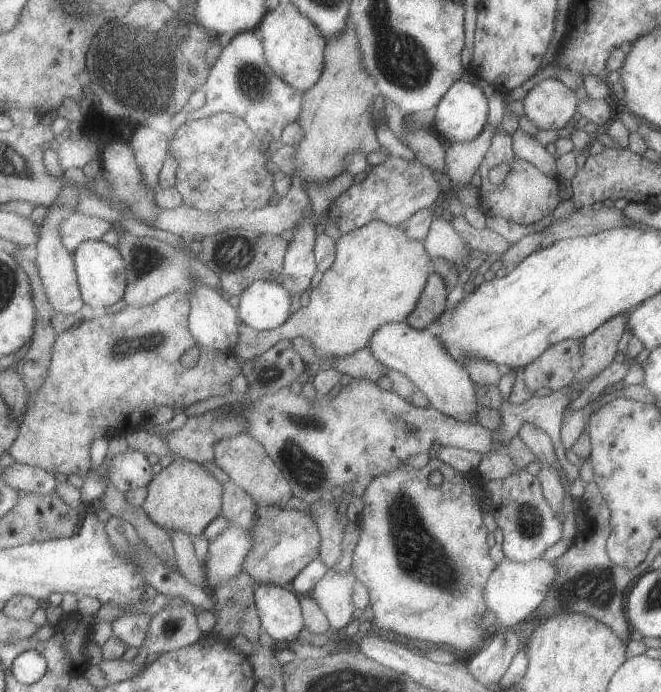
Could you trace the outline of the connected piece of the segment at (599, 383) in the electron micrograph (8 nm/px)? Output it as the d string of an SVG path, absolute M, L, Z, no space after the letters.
M613 362L607 366L602 372L599 372L589 384L588 388L584 389L578 398L571 400L569 404L570 410L586 408L590 402L598 399L598 396L604 391L607 386L616 384L628 374L628 363Z

